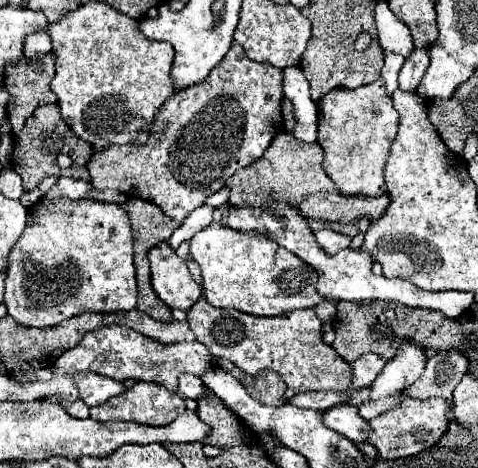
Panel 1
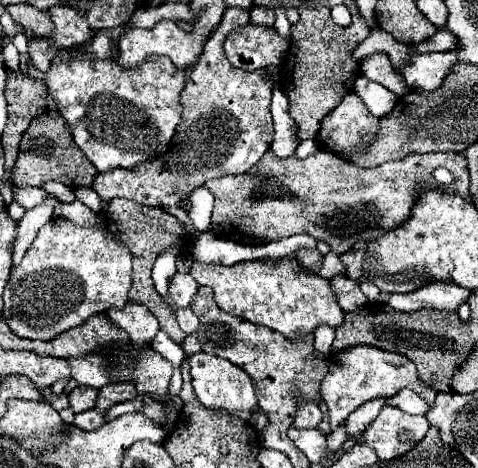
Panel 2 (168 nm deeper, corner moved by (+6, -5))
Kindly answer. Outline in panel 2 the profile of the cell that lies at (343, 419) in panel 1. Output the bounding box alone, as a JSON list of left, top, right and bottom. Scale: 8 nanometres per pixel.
[293,400,323,428]

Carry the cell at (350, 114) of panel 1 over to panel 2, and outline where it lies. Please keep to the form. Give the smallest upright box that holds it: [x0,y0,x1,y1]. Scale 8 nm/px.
[315,92,381,160]

